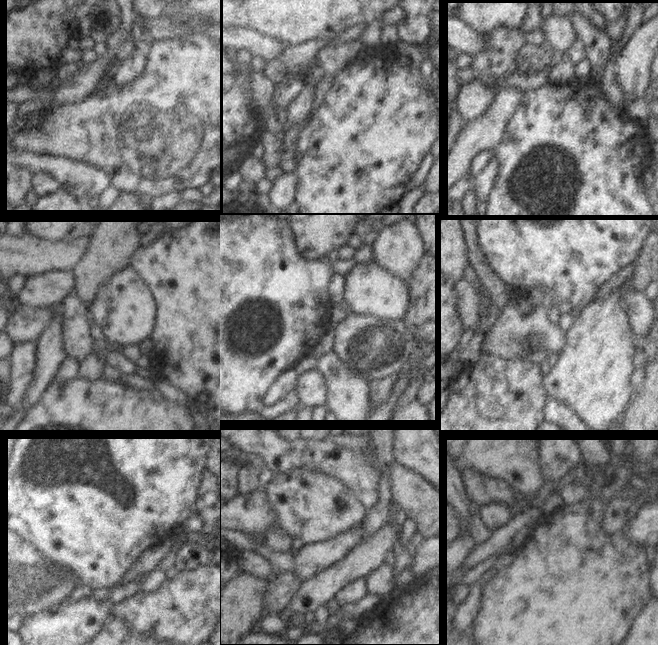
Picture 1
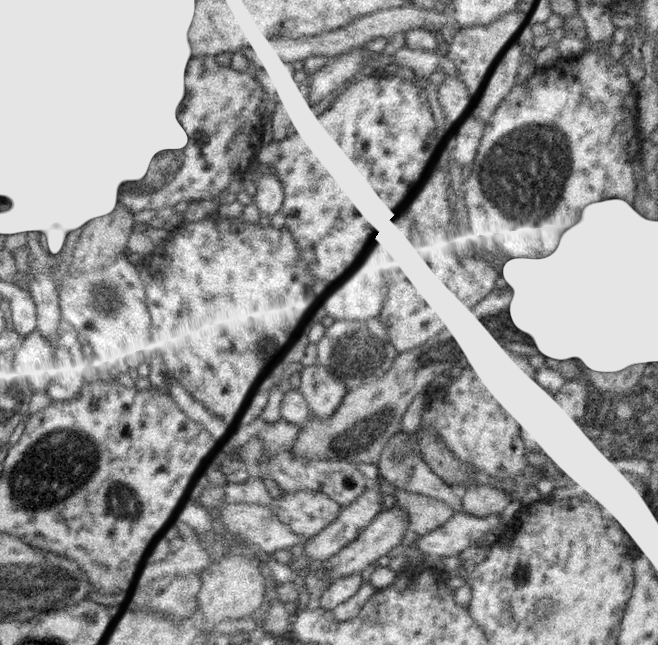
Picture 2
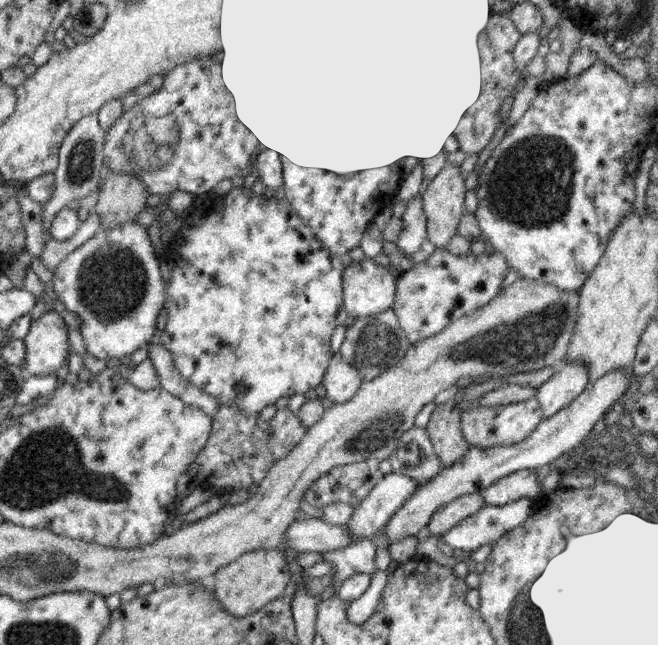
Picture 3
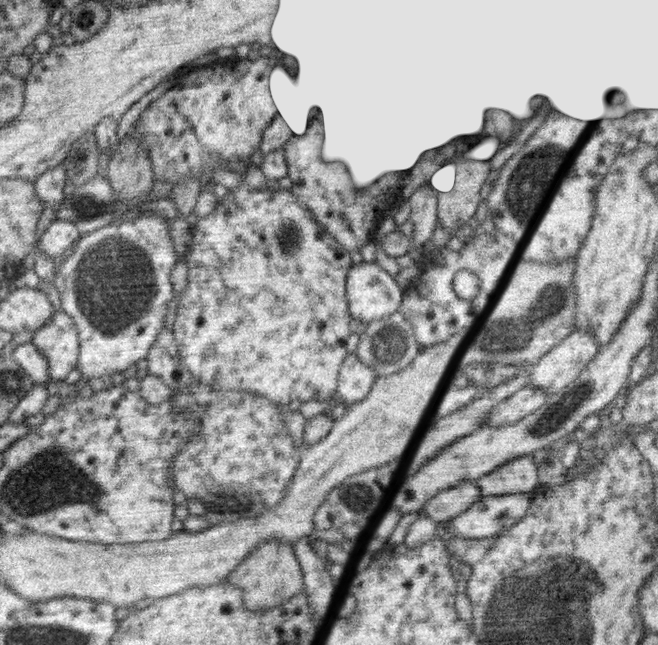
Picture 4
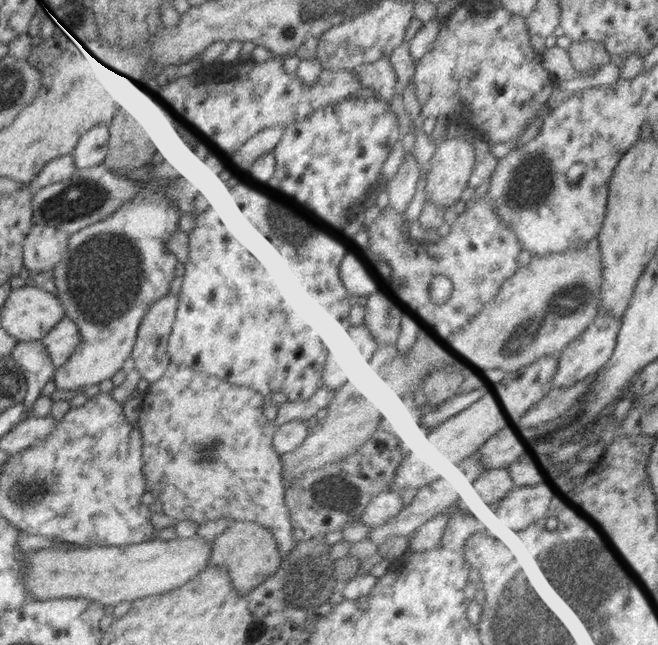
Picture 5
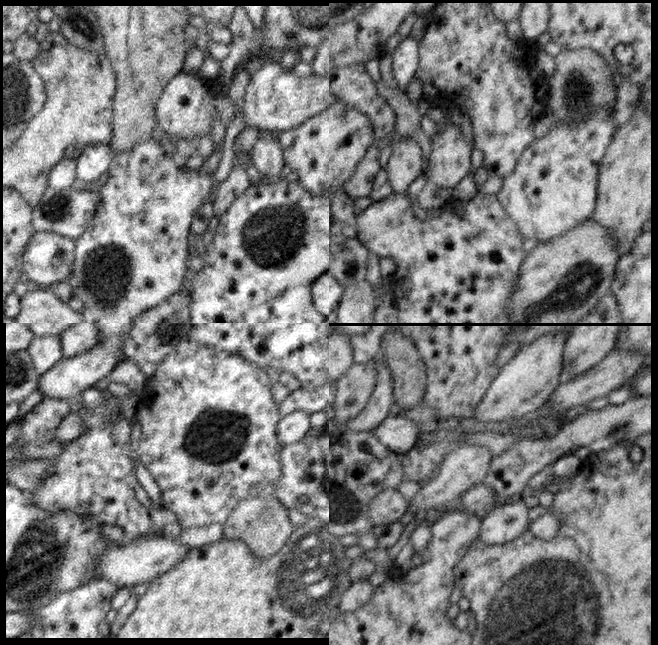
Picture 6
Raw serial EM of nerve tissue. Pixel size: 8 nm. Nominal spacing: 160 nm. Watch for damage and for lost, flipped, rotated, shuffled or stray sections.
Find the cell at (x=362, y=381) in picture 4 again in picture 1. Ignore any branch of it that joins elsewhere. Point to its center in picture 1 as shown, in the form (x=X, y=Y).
(x=348, y=397)

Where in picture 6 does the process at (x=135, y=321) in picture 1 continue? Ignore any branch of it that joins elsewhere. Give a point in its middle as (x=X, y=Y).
(x=133, y=258)

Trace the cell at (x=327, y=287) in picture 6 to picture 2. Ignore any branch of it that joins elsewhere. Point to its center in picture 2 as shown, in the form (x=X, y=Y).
(x=353, y=290)

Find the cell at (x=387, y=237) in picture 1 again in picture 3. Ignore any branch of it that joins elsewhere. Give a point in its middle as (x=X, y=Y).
(x=414, y=236)

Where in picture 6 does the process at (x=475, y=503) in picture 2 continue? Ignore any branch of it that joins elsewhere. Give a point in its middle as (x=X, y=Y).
(x=508, y=473)

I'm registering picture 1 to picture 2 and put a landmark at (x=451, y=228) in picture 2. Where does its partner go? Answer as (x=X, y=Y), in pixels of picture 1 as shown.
(x=465, y=242)

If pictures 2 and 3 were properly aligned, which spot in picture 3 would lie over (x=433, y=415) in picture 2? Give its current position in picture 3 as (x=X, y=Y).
(x=451, y=412)

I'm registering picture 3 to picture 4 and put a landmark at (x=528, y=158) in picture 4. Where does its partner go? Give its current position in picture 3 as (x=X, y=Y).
(x=515, y=151)

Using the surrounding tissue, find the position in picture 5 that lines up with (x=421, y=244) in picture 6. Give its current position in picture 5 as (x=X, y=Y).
(x=420, y=252)

